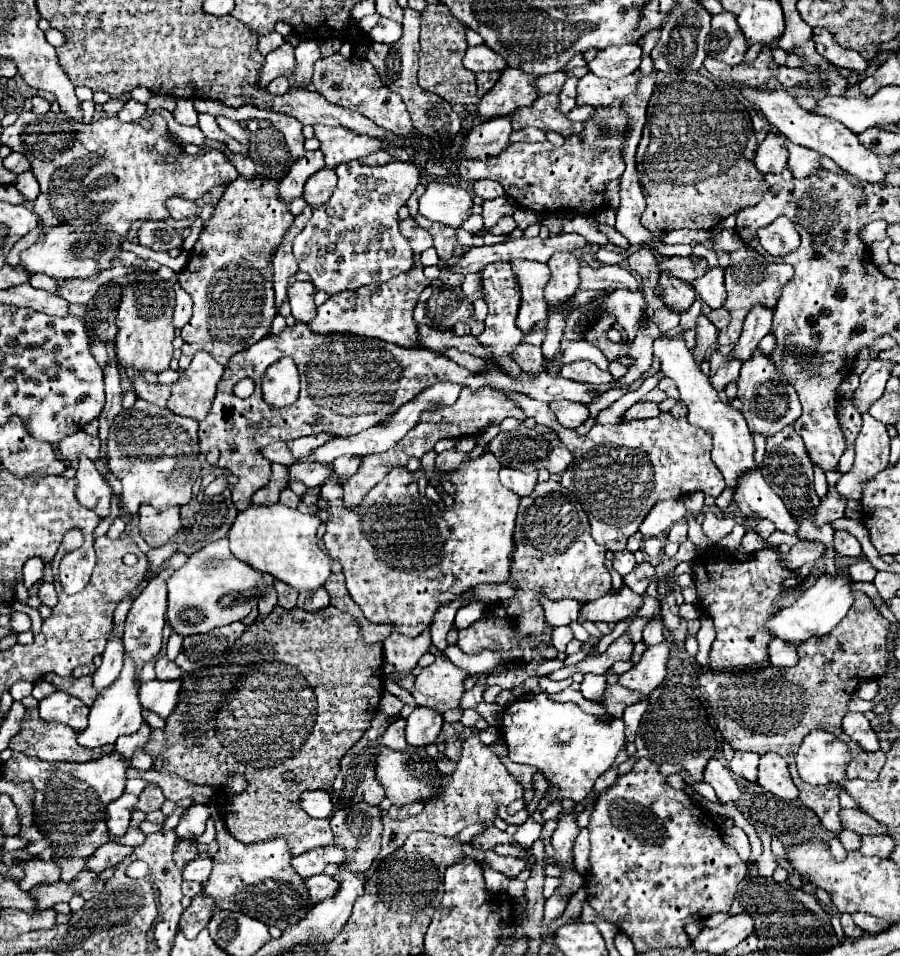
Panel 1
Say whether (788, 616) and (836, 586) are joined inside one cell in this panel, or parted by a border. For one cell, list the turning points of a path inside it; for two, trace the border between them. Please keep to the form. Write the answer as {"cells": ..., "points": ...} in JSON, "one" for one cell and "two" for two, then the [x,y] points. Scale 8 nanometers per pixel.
{"cells":"one","points":[[812,608]]}

